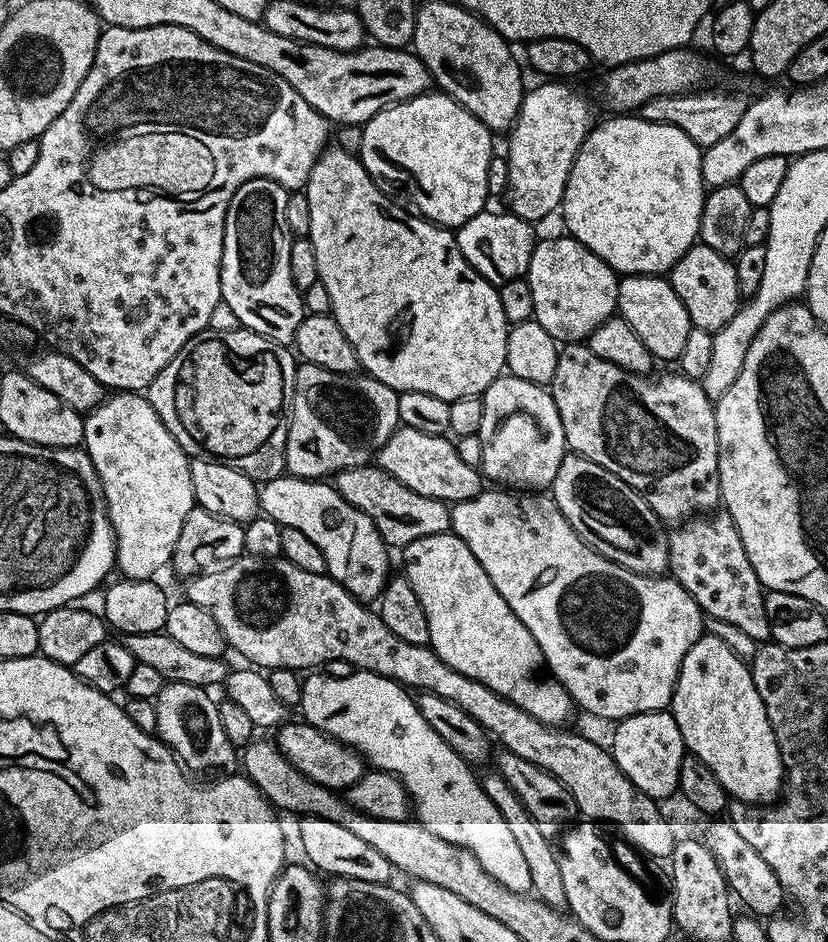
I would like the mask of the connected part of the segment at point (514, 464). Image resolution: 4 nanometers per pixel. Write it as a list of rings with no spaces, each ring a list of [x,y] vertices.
[[[501,374],[497,380],[490,382],[490,386],[482,393],[482,426],[479,438],[482,442],[480,468],[487,479],[489,476],[496,483],[493,485],[533,494],[551,489],[554,474],[558,474],[558,466],[564,457],[566,445],[562,418],[558,418],[558,406],[554,406],[552,393],[545,385],[526,382],[511,374]]]

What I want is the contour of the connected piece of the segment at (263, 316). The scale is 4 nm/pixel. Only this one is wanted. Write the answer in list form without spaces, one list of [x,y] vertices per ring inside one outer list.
[[[254,178],[242,186],[230,198],[230,206],[224,219],[224,249],[220,267],[220,295],[234,310],[240,327],[262,334],[276,344],[291,345],[296,338],[298,326],[303,322],[306,309],[302,292],[296,288],[291,276],[290,250],[294,239],[286,222],[286,202],[289,189],[283,188],[277,180]]]

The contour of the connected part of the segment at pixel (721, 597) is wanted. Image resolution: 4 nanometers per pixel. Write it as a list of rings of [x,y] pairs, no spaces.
[[[723,510],[693,518],[683,526],[673,527],[668,532],[668,567],[671,579],[677,580],[687,592],[698,602],[705,617],[713,616],[722,622],[730,622],[730,626],[738,626],[750,638],[758,642],[767,641],[770,637],[770,624],[766,618],[764,597],[766,589],[760,585],[758,574],[754,574],[754,566],[750,566],[750,558],[746,558],[746,550],[742,546],[742,538],[730,518]]]

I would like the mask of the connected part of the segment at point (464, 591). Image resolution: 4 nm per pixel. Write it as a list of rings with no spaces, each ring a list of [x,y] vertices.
[[[449,530],[430,534],[405,544],[402,549],[404,568],[402,574],[414,586],[418,602],[426,610],[430,622],[428,644],[458,674],[490,686],[526,714],[543,724],[567,725],[568,715],[574,705],[568,691],[546,671],[544,655],[534,642],[534,634],[506,606],[502,594],[494,590],[494,582],[482,570],[482,562],[470,554],[470,546]]]

